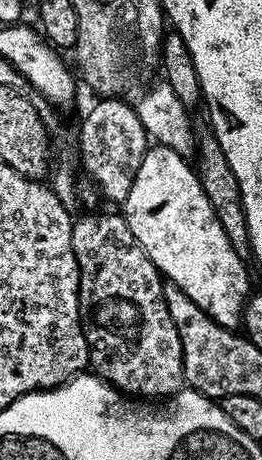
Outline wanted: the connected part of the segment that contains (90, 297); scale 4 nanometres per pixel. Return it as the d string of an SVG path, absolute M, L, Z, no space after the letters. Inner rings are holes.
M102 212L99 216L77 217L72 230L72 250L78 263L78 313L82 316L82 332L90 347L93 371L131 398L158 402L183 391L186 384L184 358L176 322L172 322L172 314L168 314L164 302L164 277L132 234L125 215Z

